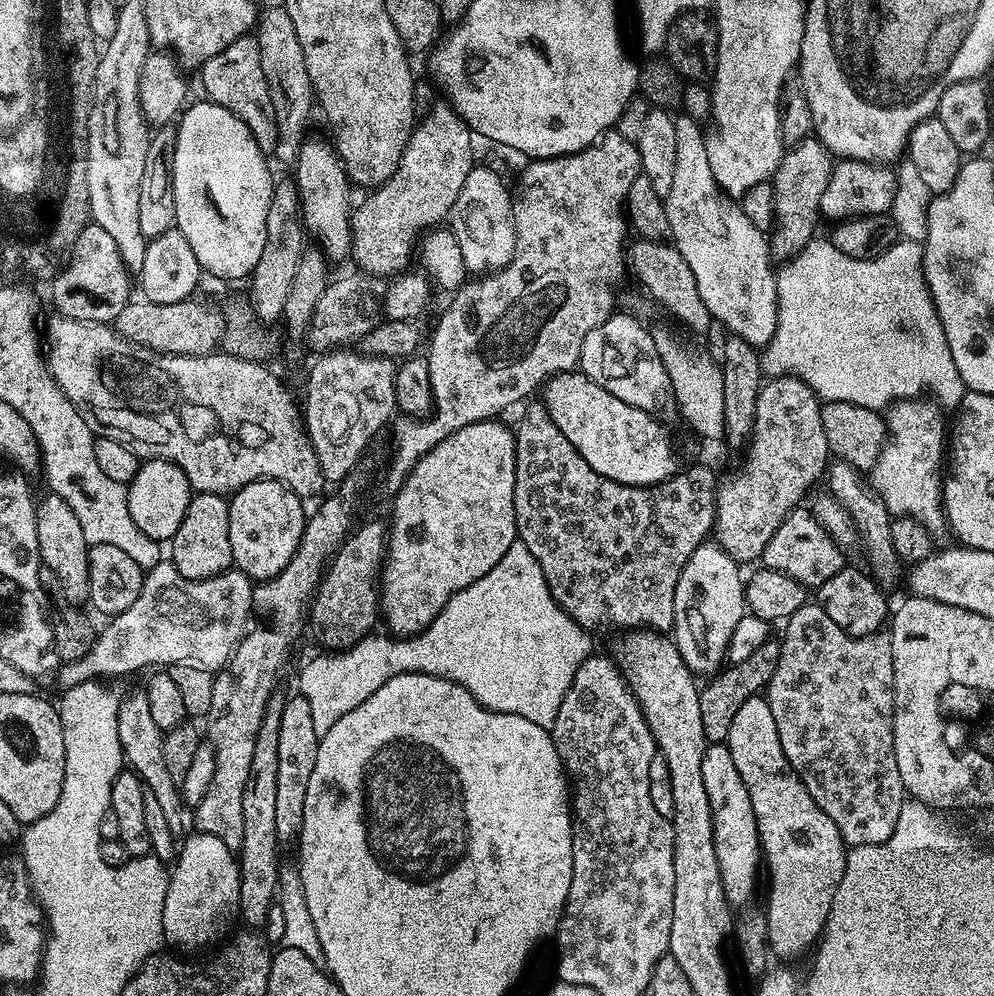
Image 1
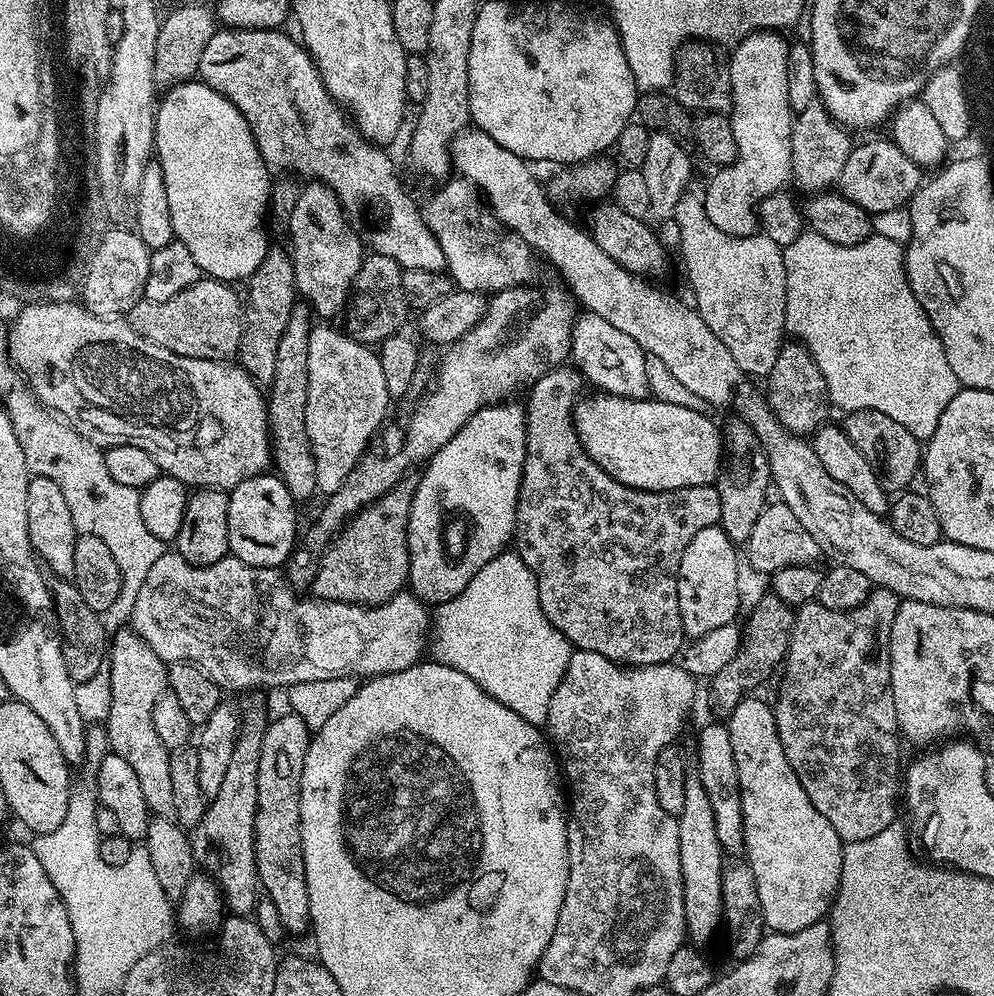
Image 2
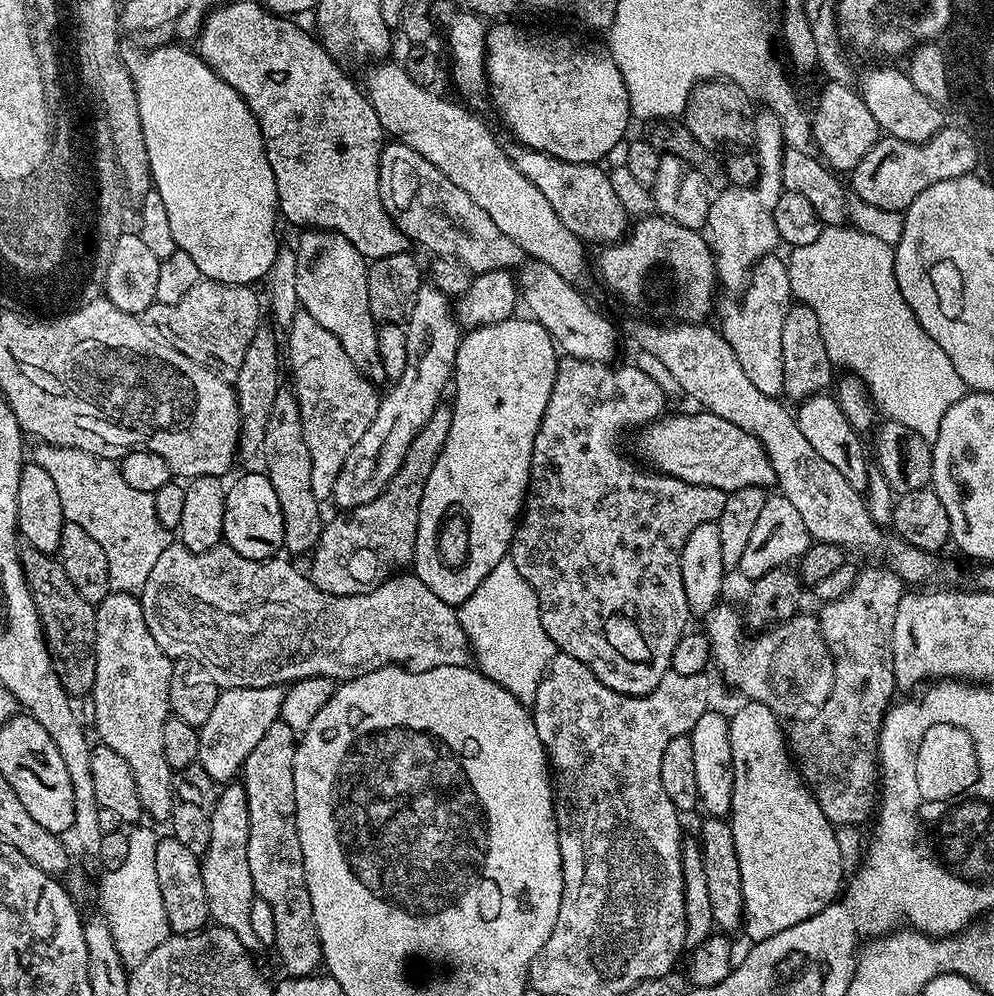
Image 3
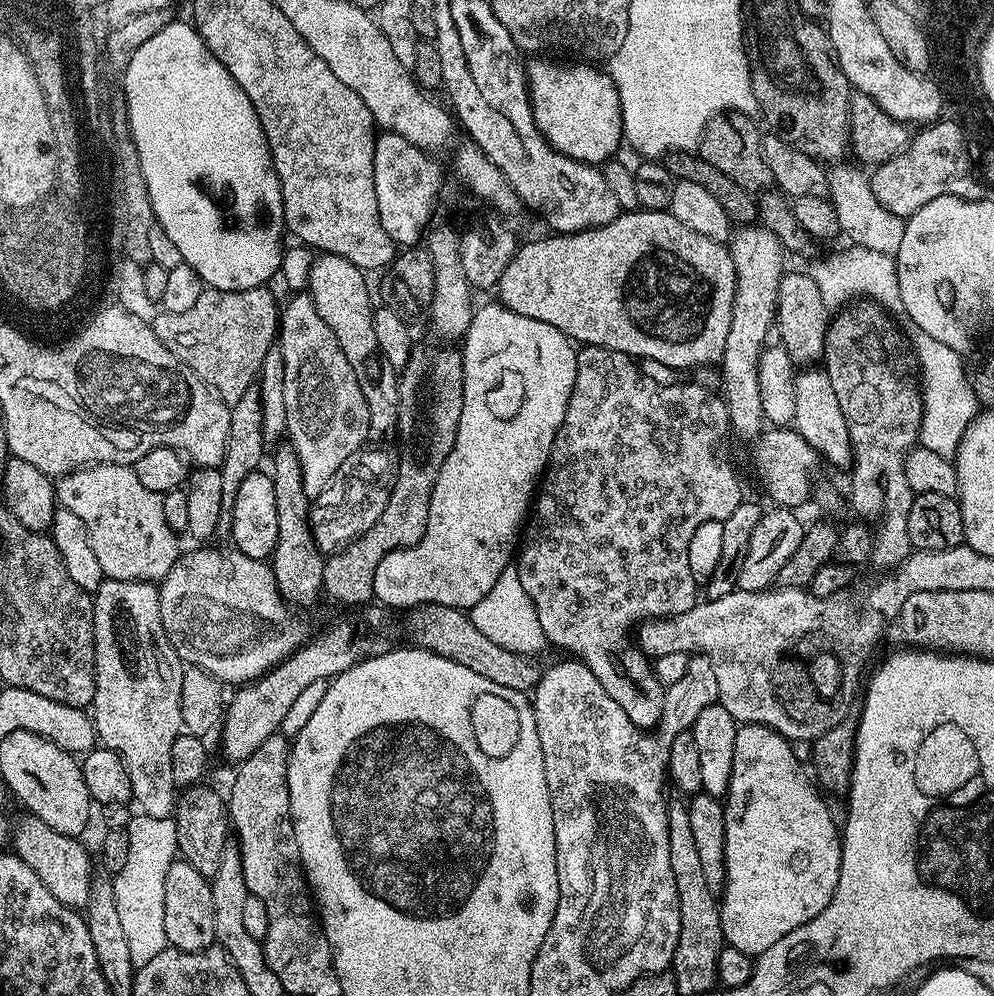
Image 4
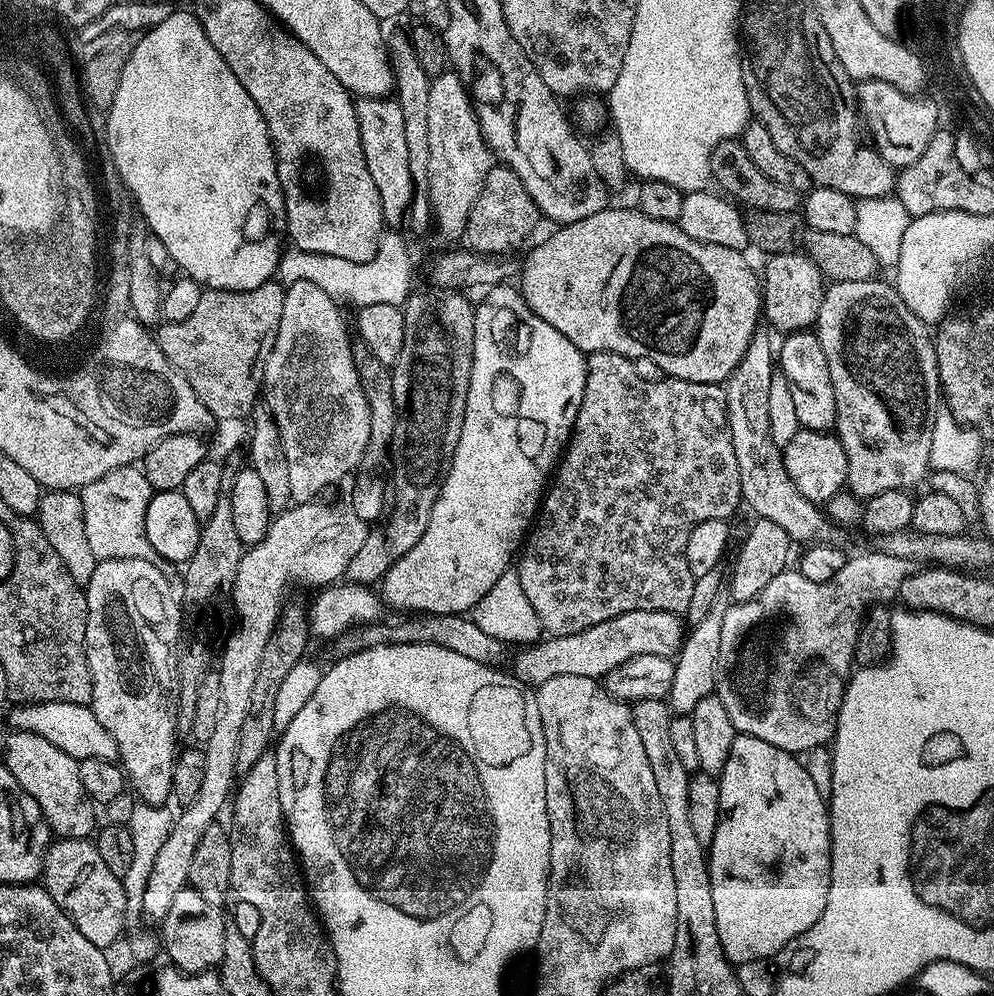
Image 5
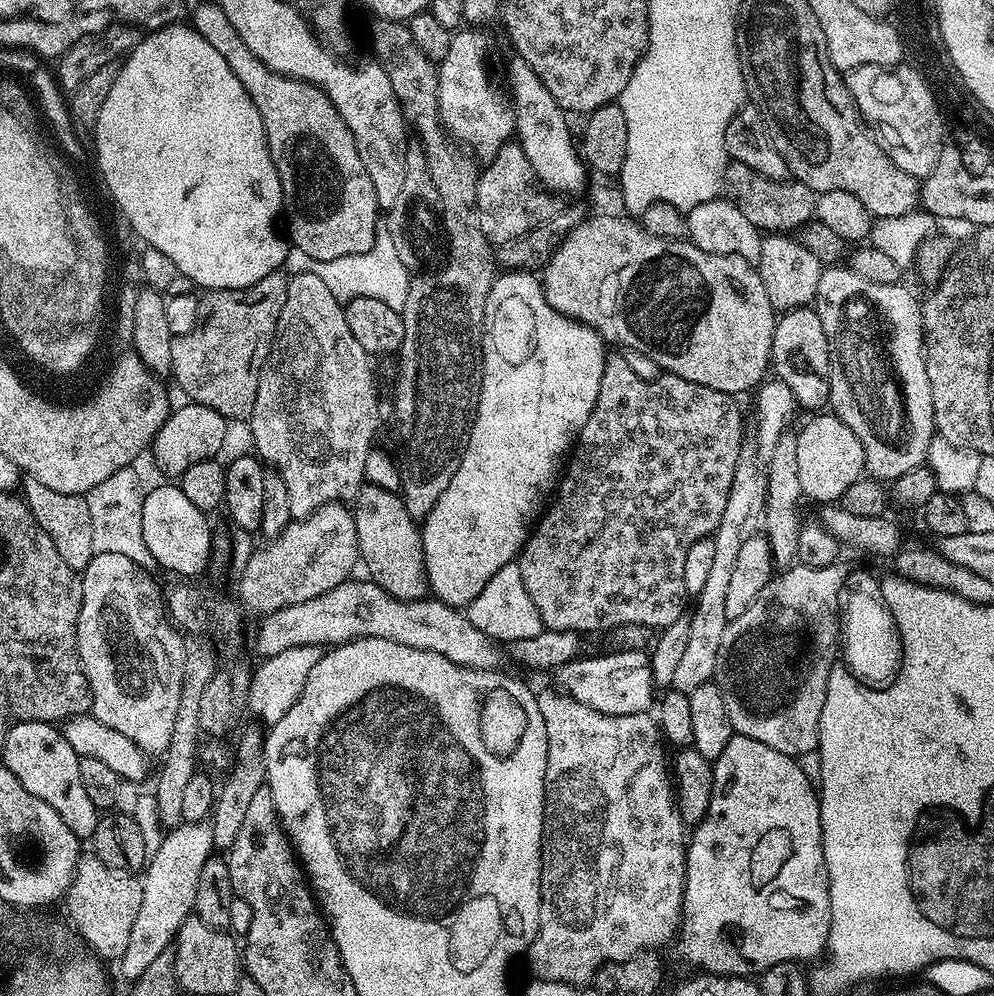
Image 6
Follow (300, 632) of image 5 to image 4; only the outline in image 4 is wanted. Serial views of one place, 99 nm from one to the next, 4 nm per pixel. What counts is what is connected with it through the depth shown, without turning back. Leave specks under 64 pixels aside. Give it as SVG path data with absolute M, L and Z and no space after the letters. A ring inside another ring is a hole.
M291 446L280 447L284 448L278 449L270 456L270 475L274 482L274 510L278 510L278 542L270 557L270 567L278 590L289 605L297 609L308 608L316 599L321 599L326 556L320 551L312 536L309 524L310 497L306 494L306 486L302 486L302 466Z

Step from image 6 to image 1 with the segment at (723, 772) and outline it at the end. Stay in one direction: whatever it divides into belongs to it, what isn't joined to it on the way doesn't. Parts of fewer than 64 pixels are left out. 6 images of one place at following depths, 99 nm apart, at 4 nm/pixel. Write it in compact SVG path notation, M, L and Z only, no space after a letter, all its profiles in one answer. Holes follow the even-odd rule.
M763 695L752 696L740 707L738 714L734 717L734 722L730 725L730 734L726 743L731 756L734 758L734 767L738 770L738 774L746 786L746 791L750 793L750 806L754 806L754 818L758 822L758 838L760 839L763 859L766 861L766 872L768 868L768 908L766 907L768 946L775 955L777 952L780 956L796 956L799 952L806 951L808 947L811 949L823 933L824 923L828 921L828 915L830 914L830 906L834 902L834 890L838 890L838 882L842 882L842 874L848 857L846 845L844 839L840 836L838 826L834 826L834 822L830 822L830 818L826 818L826 814L814 802L814 798L810 798L810 790L806 790L802 778L798 778L798 774L790 766L786 754L782 750L782 742L778 742L778 726L774 726L774 714L770 714L770 706Z

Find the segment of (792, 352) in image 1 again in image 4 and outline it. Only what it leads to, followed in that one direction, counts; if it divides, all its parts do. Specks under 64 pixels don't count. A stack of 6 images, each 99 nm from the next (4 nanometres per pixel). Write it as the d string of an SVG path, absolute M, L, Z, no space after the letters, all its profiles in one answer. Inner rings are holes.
M855 246L847 247L841 252L830 253L825 260L818 261L813 268L810 268L810 275L814 278L814 282L818 282L822 302L826 302L830 310L839 310L857 298L867 298L873 300L875 304L881 304L889 314L903 313L902 290L898 290L895 255ZM915 326L909 329L906 336L914 345L918 372L922 377L924 398L924 417L920 423L919 447L934 450L934 453L949 458L955 457L958 446L962 442L962 434L966 434L968 429L968 423L978 415L976 390L969 373L968 376L964 373L965 357L959 352L950 350L950 346L930 338L926 330Z

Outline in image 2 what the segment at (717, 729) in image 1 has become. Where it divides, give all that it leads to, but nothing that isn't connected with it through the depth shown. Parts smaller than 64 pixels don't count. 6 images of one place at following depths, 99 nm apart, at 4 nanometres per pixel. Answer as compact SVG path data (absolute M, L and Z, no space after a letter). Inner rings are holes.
M767 594L752 608L752 613L748 616L748 621L743 621L742 635L740 645L738 646L738 654L734 654L734 658L730 658L730 662L726 662L726 666L722 666L722 670L718 670L718 674L711 677L712 684L712 704L718 711L723 714L730 714L734 710L734 706L738 706L738 702L742 702L749 694L755 693L759 684L764 684L772 676L772 671L779 669L783 665L790 646L790 638L794 630L794 622L796 614L793 605L787 604L778 598L775 594Z

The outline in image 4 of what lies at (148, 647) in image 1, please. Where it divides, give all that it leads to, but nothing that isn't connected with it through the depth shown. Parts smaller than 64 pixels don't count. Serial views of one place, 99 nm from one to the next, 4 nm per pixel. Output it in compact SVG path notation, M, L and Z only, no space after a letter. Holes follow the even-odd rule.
M212 546L197 547L197 552L185 551L170 574L159 581L162 626L170 646L174 646L185 665L205 668L225 685L244 686L259 680L304 644L304 628L292 617L293 609L278 590L272 569L265 561L250 558L232 546L225 552L208 547ZM425 604L411 609L412 617L408 620L408 628L417 645L428 652L438 654L447 660L458 662L474 674L482 674L482 678L490 678L490 682L498 682L498 686L510 686L510 690L531 693L540 681L541 665L538 666L533 657L514 654L514 650L506 650L498 646L498 642L490 642L478 626L474 626L471 615L459 608L447 608L441 604Z

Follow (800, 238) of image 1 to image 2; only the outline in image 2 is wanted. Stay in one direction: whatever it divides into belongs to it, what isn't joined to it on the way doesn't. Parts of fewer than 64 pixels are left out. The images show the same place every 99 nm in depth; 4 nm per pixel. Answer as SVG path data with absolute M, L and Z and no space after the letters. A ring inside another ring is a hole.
M817 102L806 106L806 110L795 113L792 121L792 175L800 188L805 188L805 193L815 194L831 189L837 183L842 174L842 166L846 166L846 158L850 158L854 147L853 133L839 124L837 120L825 110L823 103Z

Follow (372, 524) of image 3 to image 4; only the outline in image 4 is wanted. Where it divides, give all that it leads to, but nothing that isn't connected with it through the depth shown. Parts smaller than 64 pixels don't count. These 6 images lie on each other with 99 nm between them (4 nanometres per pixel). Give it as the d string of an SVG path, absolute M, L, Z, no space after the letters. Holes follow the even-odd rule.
M417 343L406 366L399 372L400 413L397 425L400 454L395 461L395 475L381 517L360 537L325 559L322 592L340 604L367 605L367 600L378 588L381 562L391 552L414 548L422 534L426 534L434 482L438 482L438 474L450 450L454 450L464 393L463 351L459 347L451 348L451 343L440 343Z

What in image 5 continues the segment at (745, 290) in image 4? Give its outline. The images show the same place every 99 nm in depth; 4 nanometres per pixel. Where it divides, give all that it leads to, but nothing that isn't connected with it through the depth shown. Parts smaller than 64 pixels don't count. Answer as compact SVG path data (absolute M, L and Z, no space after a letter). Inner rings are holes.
M758 330L752 336L742 362L731 372L722 387L726 398L730 442L734 442L734 458L738 458L740 495L745 505L756 511L761 520L769 520L786 530L788 537L800 546L813 544L843 545L845 529L833 524L824 514L821 505L802 498L798 488L786 474L782 450L770 438L770 378L778 371L778 356L772 340Z

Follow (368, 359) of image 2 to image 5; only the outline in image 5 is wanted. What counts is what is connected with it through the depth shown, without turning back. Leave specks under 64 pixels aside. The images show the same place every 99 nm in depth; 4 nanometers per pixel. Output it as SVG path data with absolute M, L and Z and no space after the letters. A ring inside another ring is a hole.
M294 282L284 290L282 322L274 346L266 358L262 396L282 438L282 454L290 466L290 494L296 504L315 501L323 488L336 484L347 472L359 469L370 437L370 406L359 378L357 353L352 353L350 324L344 321L341 305L314 282Z

